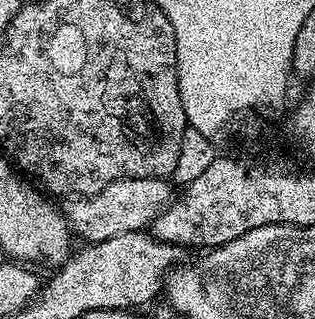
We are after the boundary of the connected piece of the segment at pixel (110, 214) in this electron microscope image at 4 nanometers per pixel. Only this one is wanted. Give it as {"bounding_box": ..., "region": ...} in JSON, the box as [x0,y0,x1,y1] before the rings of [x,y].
{"bounding_box":[64,178,172,244],"region":[[[169,178],[160,179],[117,179],[112,181],[100,193],[89,197],[74,197],[64,207],[66,222],[70,230],[87,244],[108,241],[120,233],[146,231],[153,224],[154,218],[172,202]]]}

